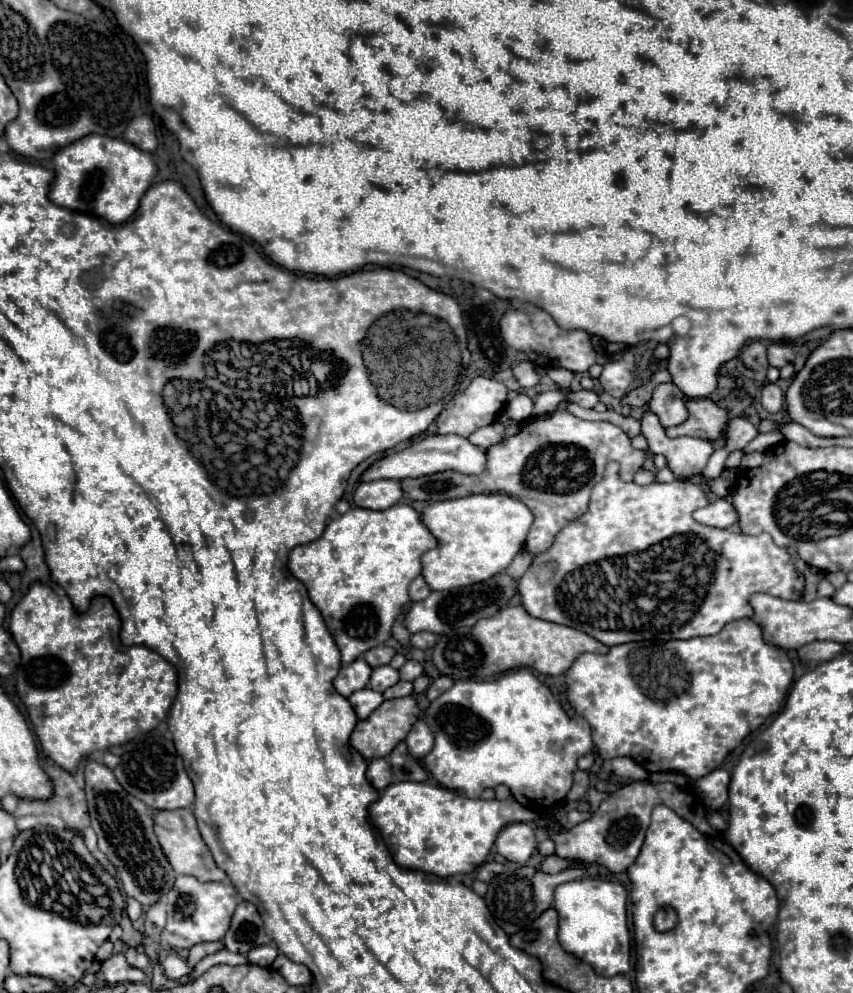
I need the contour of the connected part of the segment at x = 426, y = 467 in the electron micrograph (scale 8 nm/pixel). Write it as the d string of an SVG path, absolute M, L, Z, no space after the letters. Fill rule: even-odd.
M430 435L422 441L412 443L410 447L390 453L386 457L382 457L380 461L376 461L374 465L370 465L362 475L360 481L368 483L368 481L376 481L376 479L406 479L406 477L424 477L424 475L434 475L440 471L458 471L464 475L478 475L482 473L486 467L486 451L472 445L466 437L458 437L458 435Z

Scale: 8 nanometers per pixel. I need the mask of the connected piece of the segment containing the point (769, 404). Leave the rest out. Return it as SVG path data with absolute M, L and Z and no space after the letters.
M776 383L766 385L766 409L768 411L780 411L784 405L784 393Z

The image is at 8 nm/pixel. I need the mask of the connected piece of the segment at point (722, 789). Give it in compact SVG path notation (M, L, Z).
M714 769L706 777L698 779L694 785L696 797L710 809L720 809L728 801L730 773L724 769Z

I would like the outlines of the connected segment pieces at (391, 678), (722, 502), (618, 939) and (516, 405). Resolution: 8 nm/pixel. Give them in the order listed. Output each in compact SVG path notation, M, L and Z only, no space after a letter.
M380 665L380 667L374 667L374 671L370 675L368 687L374 689L374 691L378 691L378 693L382 693L382 691L386 691L388 687L392 687L398 681L400 681L400 675L398 675L398 671L394 667Z
M716 499L710 505L696 509L692 517L702 525L710 525L718 529L726 529L738 521L738 513L728 499Z
M586 879L562 883L554 891L554 909L560 917L558 941L574 957L608 977L630 969L630 935L624 909L624 887L612 881Z
M516 395L514 399L508 401L506 413L512 421L526 421L532 415L532 399L528 395Z

